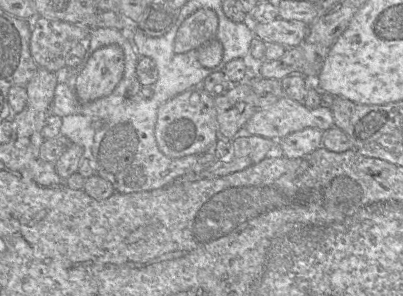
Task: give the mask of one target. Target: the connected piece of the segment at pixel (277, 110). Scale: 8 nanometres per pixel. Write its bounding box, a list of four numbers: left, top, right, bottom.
[243,95,334,140]

